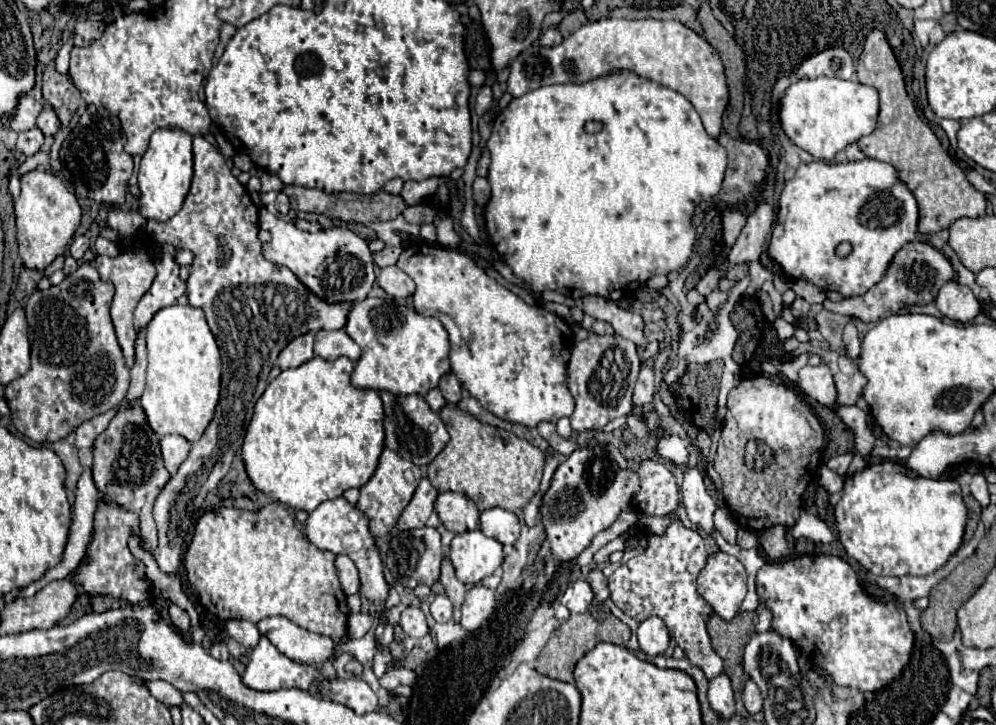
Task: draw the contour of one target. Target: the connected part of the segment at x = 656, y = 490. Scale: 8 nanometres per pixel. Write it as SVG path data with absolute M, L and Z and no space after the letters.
M642 461L638 465L640 491L636 495L638 511L646 515L670 515L678 507L678 485L674 475L658 461Z

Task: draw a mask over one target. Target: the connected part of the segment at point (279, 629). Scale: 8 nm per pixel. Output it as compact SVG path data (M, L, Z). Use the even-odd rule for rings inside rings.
M266 617L258 623L258 629L286 657L290 657L294 661L300 661L300 663L308 663L308 665L332 659L334 651L342 643L350 641L348 633L340 641L334 641L332 637L310 633L310 631L294 625L286 617Z

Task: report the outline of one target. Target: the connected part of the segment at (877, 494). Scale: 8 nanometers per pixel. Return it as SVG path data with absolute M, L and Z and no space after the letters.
M882 461L868 465L864 471L854 473L844 483L844 495L834 509L836 527L846 553L856 559L864 569L874 575L916 575L926 577L938 571L958 551L964 539L964 527L968 519L966 505L962 501L960 485L956 479L926 479L910 471L906 465L894 461Z

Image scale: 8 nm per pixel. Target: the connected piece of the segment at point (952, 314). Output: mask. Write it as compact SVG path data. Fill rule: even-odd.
M948 281L940 289L936 297L936 307L944 317L960 323L970 323L980 313L980 303L970 291L970 287L960 285L958 281Z

